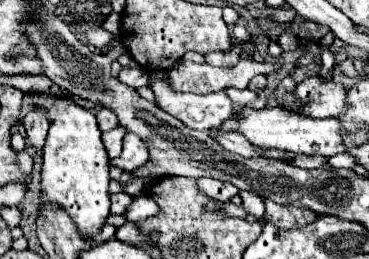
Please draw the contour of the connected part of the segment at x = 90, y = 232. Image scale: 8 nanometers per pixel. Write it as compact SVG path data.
M32 94L32 104L44 108L52 124L42 150L42 200L62 204L76 222L80 234L84 238L94 236L110 214L108 154L100 140L96 116L72 98L56 98L52 94Z

